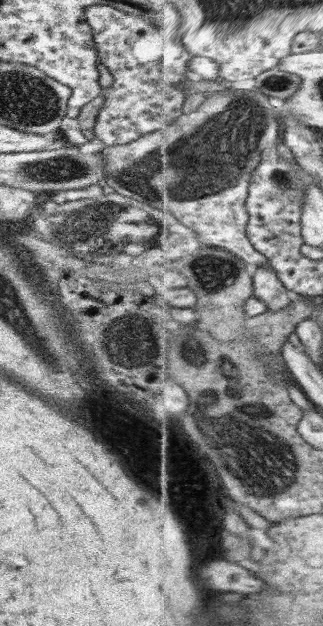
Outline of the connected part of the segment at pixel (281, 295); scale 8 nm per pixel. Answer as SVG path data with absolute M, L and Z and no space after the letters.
M273 267L254 269L255 295L268 303L270 311L286 308L293 301L293 292L286 288Z

